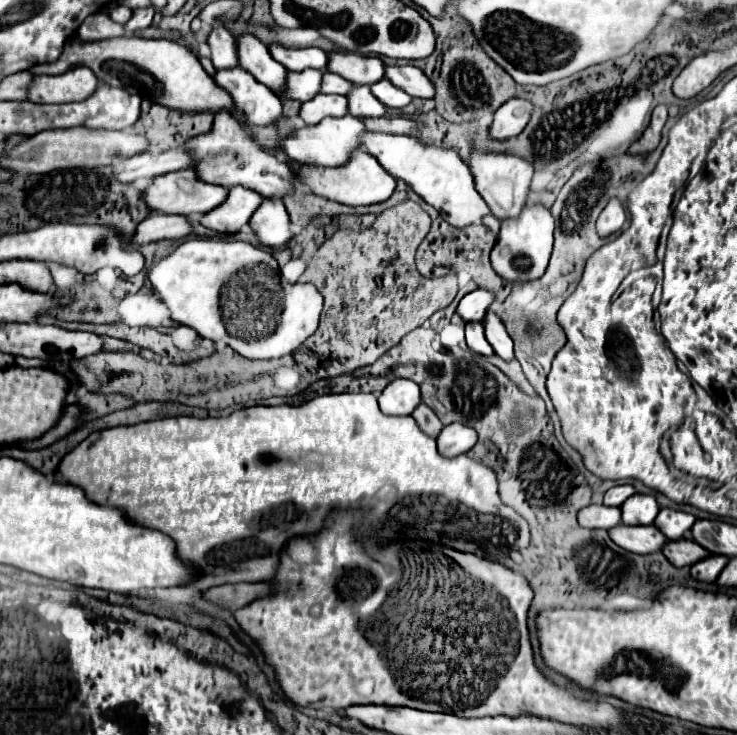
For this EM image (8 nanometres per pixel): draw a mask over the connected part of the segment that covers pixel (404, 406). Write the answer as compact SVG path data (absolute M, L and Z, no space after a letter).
M393 380L379 394L379 408L387 416L407 416L421 402L419 386L413 380Z

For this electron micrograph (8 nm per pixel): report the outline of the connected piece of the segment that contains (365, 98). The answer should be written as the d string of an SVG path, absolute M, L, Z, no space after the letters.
M355 86L353 92L349 92L347 104L349 104L349 114L351 116L385 116L385 106L371 94L369 86Z

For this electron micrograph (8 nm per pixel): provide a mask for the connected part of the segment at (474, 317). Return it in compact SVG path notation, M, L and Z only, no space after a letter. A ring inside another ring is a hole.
M477 288L477 290L473 290L461 298L461 302L457 306L457 314L465 322L481 322L491 304L493 304L493 294Z

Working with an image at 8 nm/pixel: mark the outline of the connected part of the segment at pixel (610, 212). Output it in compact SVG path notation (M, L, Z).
M609 200L609 204L603 208L601 216L597 218L599 236L607 238L607 236L619 232L625 224L625 218L627 218L627 214L625 214L625 208L623 208L621 200Z

